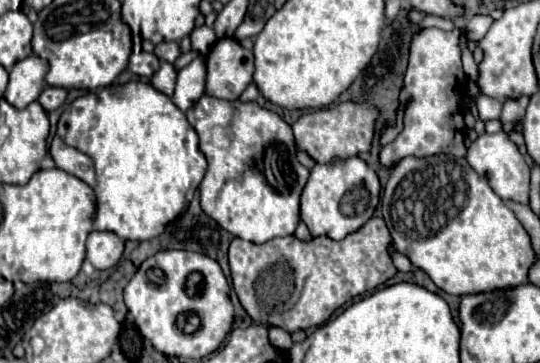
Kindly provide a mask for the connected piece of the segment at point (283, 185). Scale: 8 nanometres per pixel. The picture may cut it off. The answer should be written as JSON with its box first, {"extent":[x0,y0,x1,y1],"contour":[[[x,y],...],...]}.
{"extent":[186,93,310,243],"contour":[[[206,93],[186,111],[186,117],[198,131],[200,151],[208,159],[208,171],[200,183],[202,211],[234,237],[252,243],[266,243],[274,237],[292,235],[300,221],[300,193],[310,171],[296,159],[296,143],[290,125],[282,121],[278,113],[260,107],[256,101],[222,101]]]}

